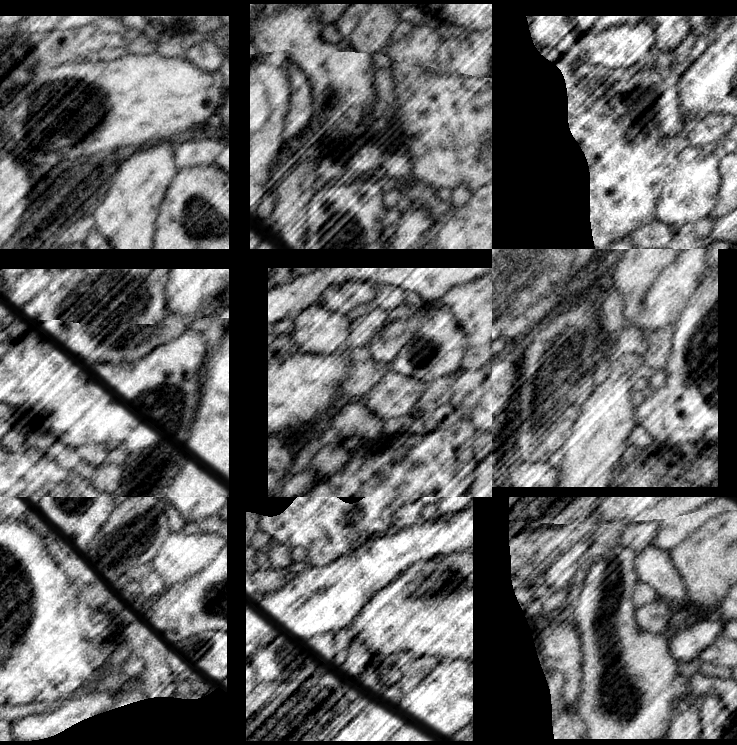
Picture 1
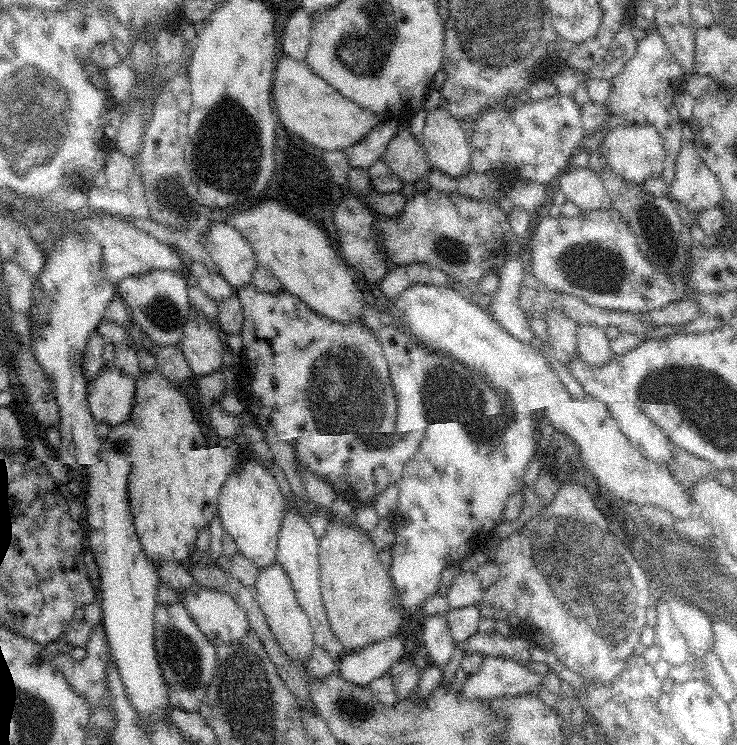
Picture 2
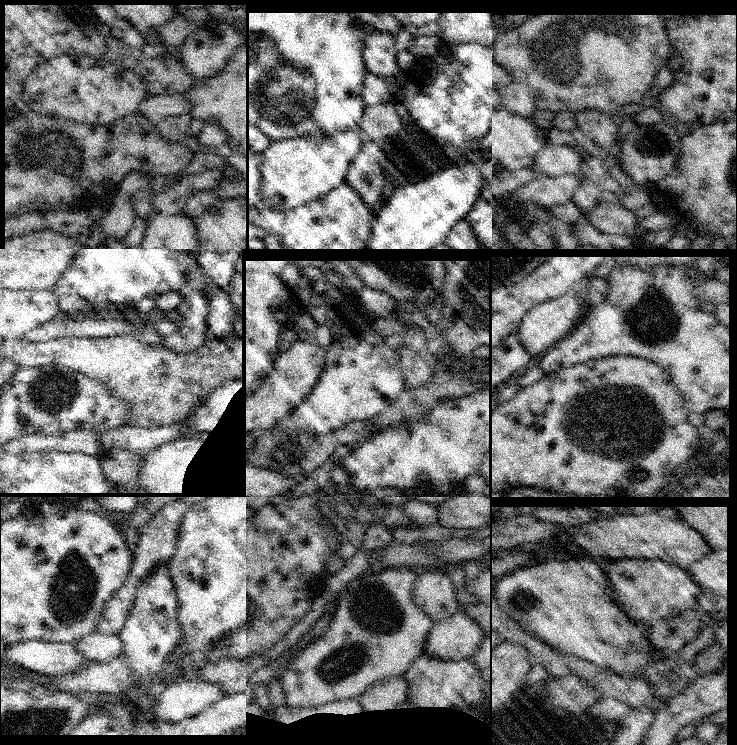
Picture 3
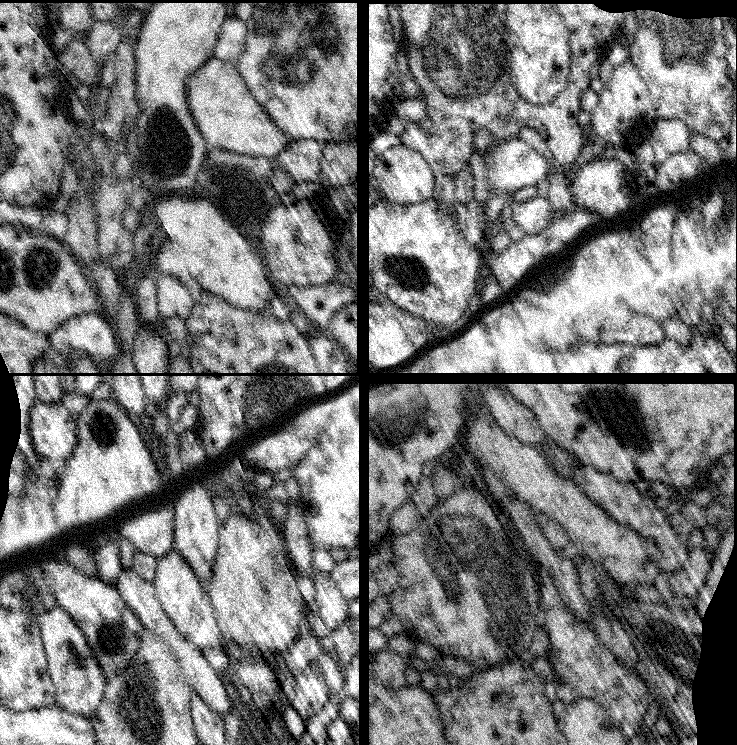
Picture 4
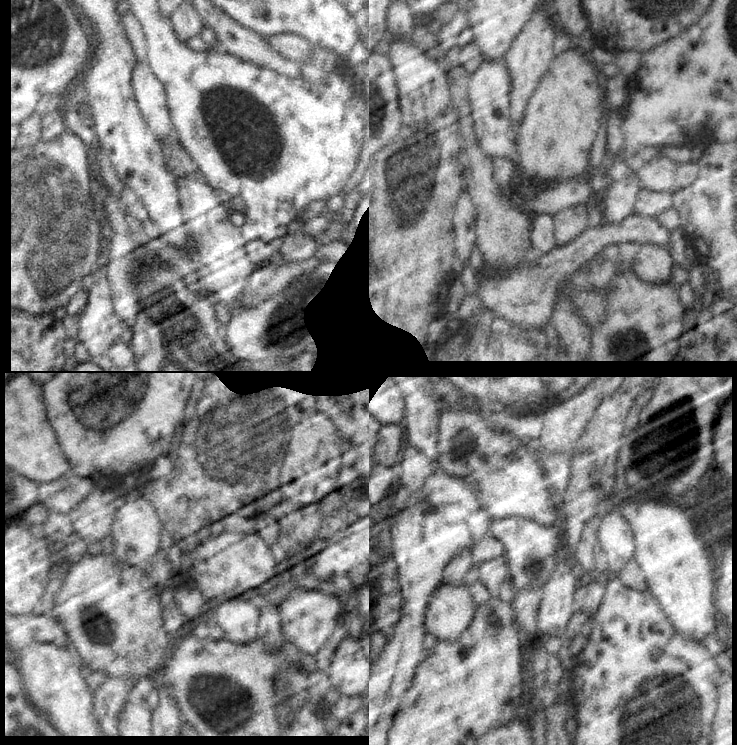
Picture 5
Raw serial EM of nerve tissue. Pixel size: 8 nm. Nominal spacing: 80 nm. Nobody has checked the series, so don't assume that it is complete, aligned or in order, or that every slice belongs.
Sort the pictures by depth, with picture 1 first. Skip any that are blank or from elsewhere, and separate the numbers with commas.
1, 2, 5, 4, 3

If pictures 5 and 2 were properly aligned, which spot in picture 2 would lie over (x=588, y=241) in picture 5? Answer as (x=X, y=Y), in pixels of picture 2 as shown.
(x=428, y=678)

